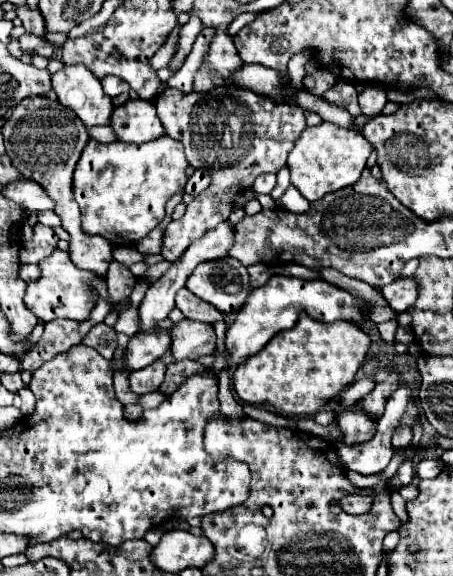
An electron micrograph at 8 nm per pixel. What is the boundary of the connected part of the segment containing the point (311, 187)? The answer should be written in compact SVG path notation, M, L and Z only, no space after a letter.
M322 121L316 127L306 127L288 155L288 169L292 175L292 185L308 199L318 201L326 193L338 191L356 183L366 167L372 153L372 145L356 131L342 129L334 123Z

